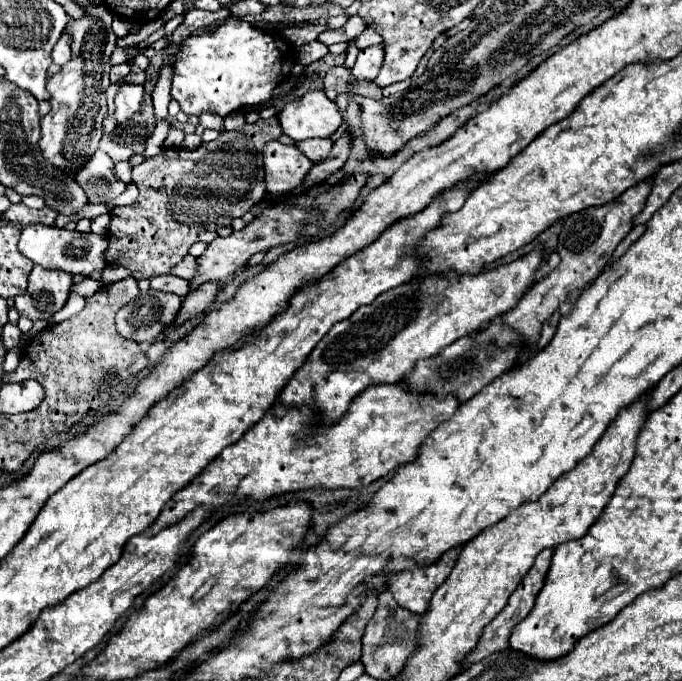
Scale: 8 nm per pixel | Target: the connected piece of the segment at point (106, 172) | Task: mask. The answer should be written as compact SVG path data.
M97 150L87 166L83 166L83 170L79 170L79 174L75 176L77 184L85 190L89 202L109 204L125 190L125 182L115 176L113 166L113 160L103 150Z

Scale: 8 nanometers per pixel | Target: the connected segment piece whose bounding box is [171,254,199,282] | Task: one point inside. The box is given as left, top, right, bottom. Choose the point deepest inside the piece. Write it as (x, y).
(187, 268)

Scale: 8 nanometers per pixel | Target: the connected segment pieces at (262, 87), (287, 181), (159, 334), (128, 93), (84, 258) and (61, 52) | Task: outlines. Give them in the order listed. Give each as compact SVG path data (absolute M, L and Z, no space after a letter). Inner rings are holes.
M227 20L213 32L207 30L183 42L173 64L171 96L187 116L211 112L225 118L231 112L267 104L275 86L291 72L291 66L293 50L283 38L267 34L249 22Z
M273 140L263 148L263 166L267 192L271 196L281 196L299 188L313 164L297 146L285 146L279 140Z
M157 290L141 292L137 300L131 300L127 306L123 306L119 310L119 314L117 314L119 334L123 334L123 338L135 340L135 342L143 344L145 348L149 348L151 344L159 342L169 330L175 328L175 318L179 314L181 302L183 300L177 294L167 294L167 292L157 292Z
M129 84L129 86L123 86L119 90L119 94L115 96L117 126L123 126L133 114L137 114L141 110L143 96L145 96L145 88L139 84Z
M29 224L21 230L19 250L27 256L33 264L43 268L55 268L69 274L83 274L89 276L93 270L101 270L107 264L103 262L103 250L107 248L107 236L93 234L93 232L69 232L65 228L43 226L43 224Z
M63 30L61 38L57 40L57 44L53 48L53 62L55 64L63 66L63 64L67 64L71 60L71 42L73 42L71 34L67 30Z

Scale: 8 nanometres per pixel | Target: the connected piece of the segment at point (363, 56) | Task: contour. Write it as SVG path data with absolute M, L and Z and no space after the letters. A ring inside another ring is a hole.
M381 44L369 46L359 52L355 66L351 68L351 76L357 80L375 80L379 68L383 64L383 48Z

